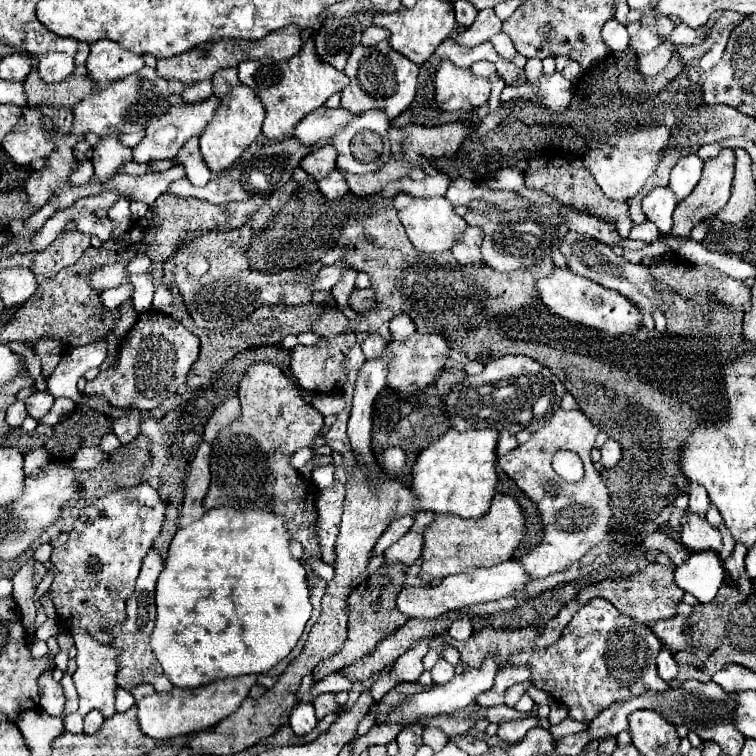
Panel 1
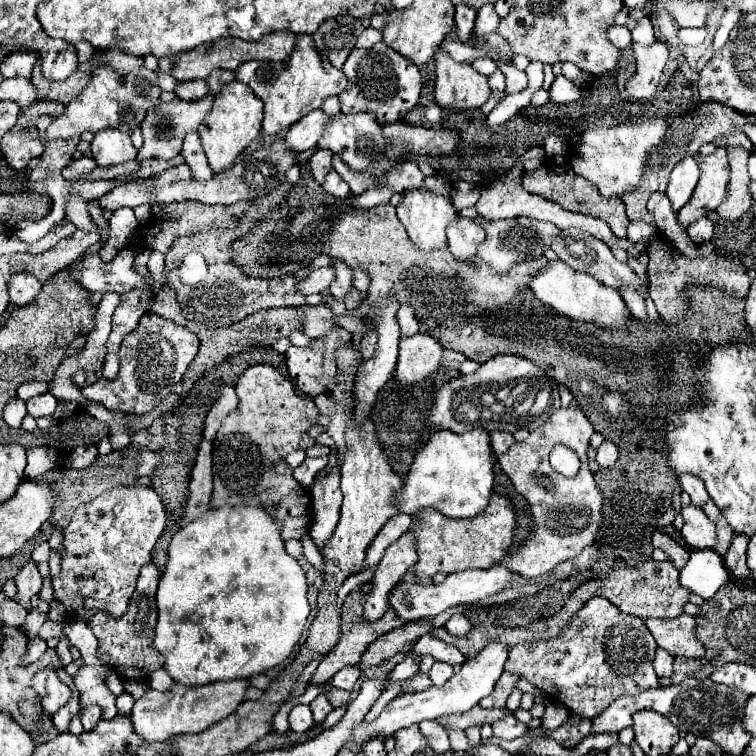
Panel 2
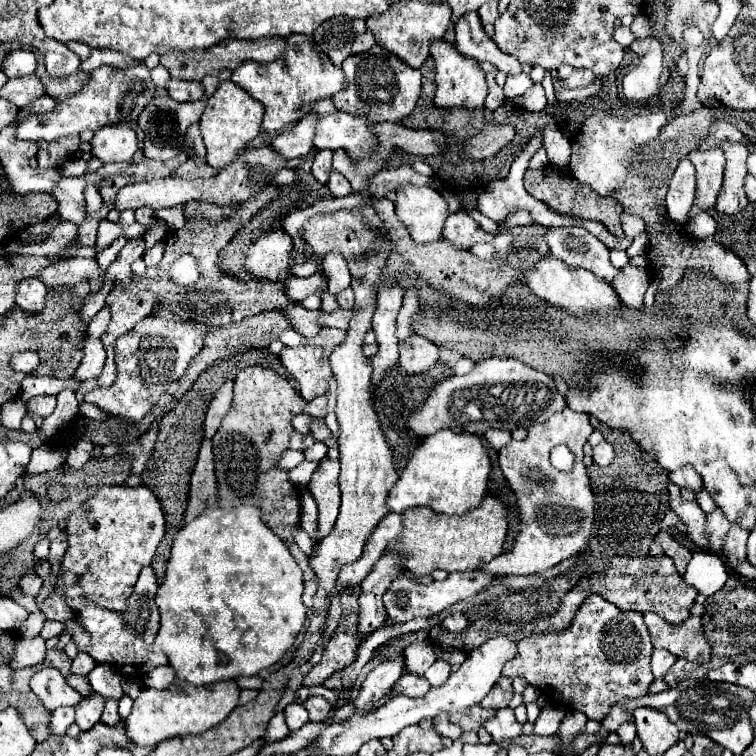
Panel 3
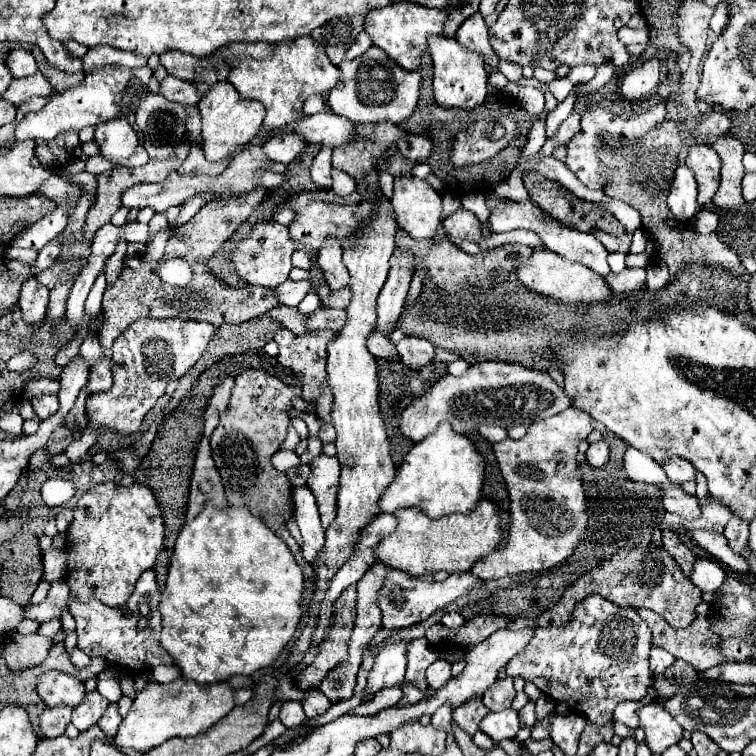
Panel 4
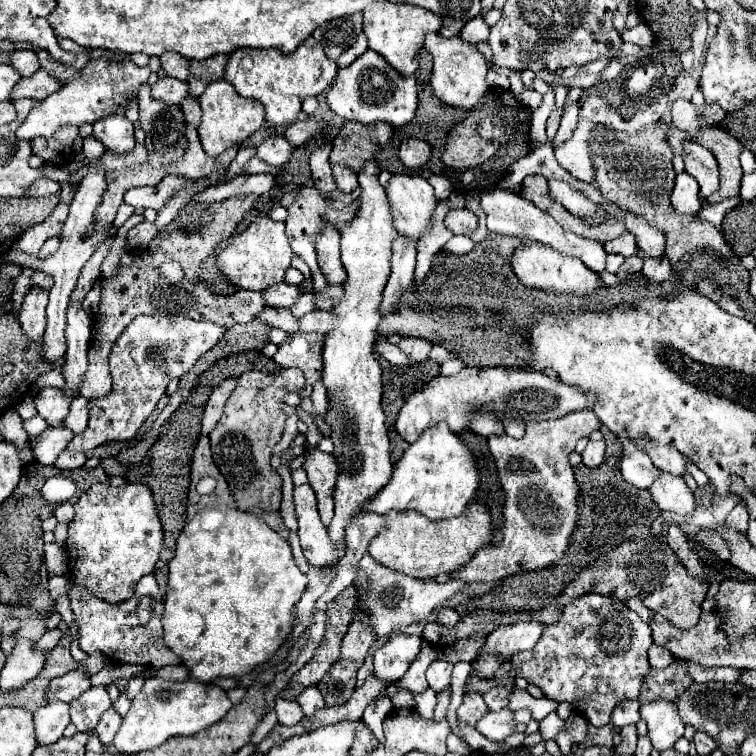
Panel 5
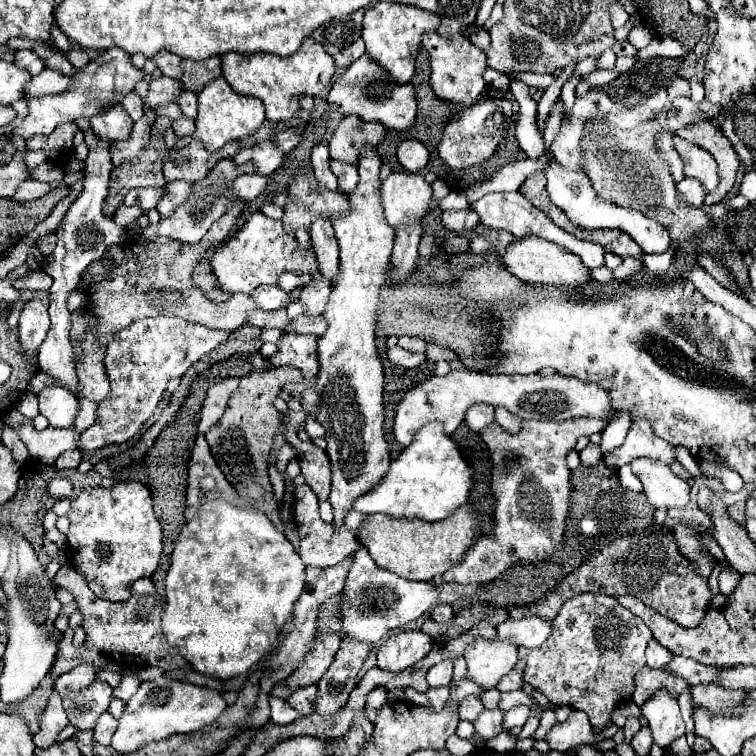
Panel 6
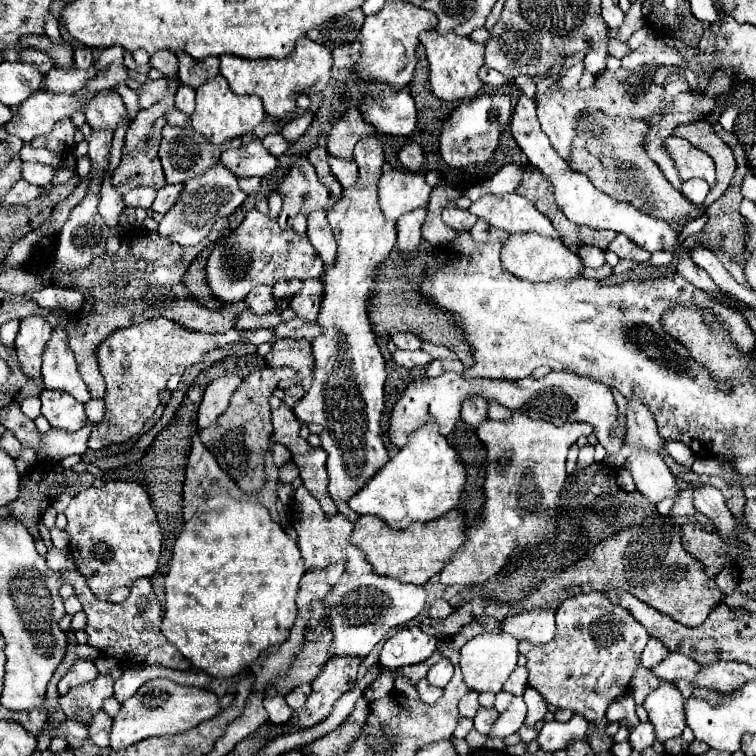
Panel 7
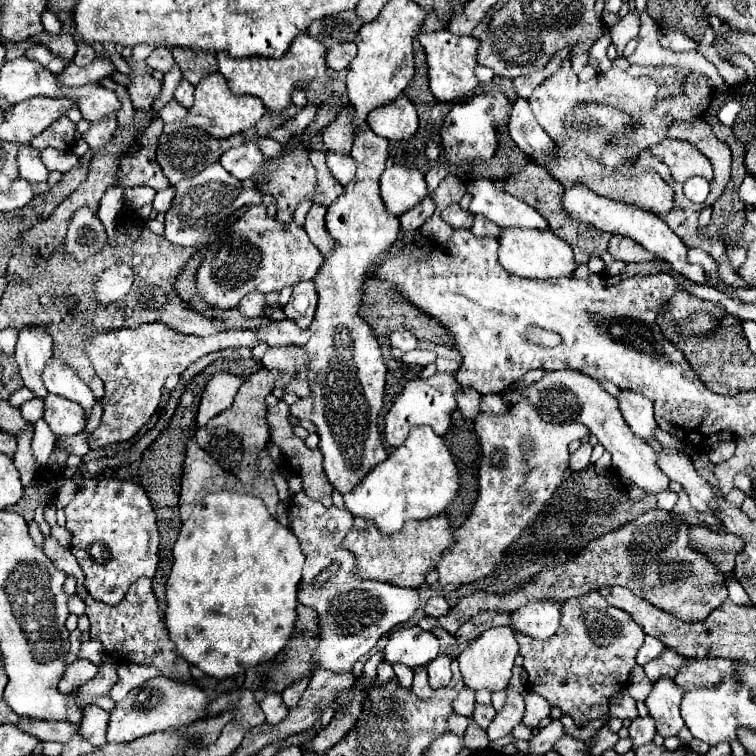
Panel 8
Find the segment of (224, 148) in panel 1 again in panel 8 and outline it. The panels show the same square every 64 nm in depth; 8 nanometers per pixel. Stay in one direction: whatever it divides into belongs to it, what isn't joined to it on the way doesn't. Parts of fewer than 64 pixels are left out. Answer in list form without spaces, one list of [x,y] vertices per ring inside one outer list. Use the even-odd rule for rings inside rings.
[[[212,72],[198,82],[196,92],[194,92],[194,104],[192,104],[192,108],[188,108],[184,122],[206,130],[208,134],[212,134],[216,138],[228,138],[232,134],[246,132],[248,128],[256,126],[256,122],[264,116],[264,112],[266,112],[266,108],[260,98],[232,94],[224,76],[220,72]]]

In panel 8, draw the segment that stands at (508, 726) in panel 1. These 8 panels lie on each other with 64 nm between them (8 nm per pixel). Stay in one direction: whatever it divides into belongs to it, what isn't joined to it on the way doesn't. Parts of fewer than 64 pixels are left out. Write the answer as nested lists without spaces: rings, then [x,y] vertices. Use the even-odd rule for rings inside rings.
[[[476,704],[472,718],[476,720],[476,724],[478,724],[480,728],[486,730],[488,724],[490,724],[490,720],[494,718],[494,714],[496,714],[496,710],[492,708],[492,704]]]

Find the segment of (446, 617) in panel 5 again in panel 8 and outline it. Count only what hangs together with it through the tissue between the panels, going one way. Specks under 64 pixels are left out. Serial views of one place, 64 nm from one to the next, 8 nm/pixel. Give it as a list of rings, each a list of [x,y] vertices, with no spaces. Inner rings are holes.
[[[432,596],[424,606],[426,616],[444,616],[448,612],[448,604],[442,596]]]

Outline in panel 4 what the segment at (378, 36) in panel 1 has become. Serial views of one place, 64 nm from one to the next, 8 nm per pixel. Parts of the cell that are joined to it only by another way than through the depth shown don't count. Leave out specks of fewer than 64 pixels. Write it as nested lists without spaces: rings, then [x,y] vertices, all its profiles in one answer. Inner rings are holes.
[[[360,32],[358,36],[356,36],[356,42],[352,44],[352,48],[346,52],[346,60],[354,60],[354,58],[358,58],[360,54],[364,54],[368,48],[372,46],[372,42],[370,42],[370,38],[368,38],[368,34],[366,32]]]

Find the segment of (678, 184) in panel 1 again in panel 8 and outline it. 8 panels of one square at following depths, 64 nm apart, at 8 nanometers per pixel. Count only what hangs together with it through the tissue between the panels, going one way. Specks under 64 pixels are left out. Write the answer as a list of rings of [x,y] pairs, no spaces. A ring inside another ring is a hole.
[[[692,176],[684,182],[684,196],[688,200],[692,200],[694,204],[704,204],[706,196],[708,196],[708,180],[700,178],[700,176]]]

